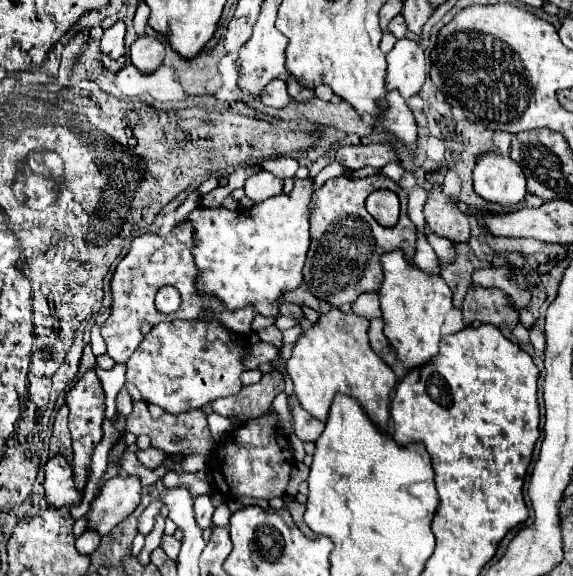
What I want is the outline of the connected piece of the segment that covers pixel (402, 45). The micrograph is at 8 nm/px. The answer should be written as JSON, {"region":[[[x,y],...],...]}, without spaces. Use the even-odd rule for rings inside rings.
{"region":[[[397,40],[395,48],[387,54],[387,88],[397,88],[405,100],[417,94],[425,82],[425,56],[423,44],[419,40]]]}

